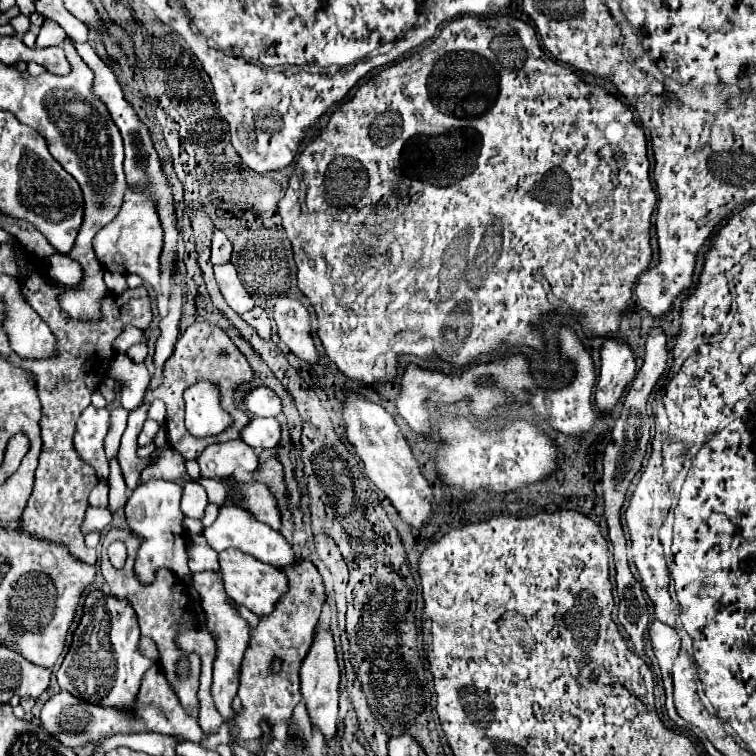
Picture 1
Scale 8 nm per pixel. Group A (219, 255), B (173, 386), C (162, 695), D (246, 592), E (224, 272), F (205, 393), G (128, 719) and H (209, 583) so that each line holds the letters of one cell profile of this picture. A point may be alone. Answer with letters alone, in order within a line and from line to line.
A
B
C G
D
E
F
H

